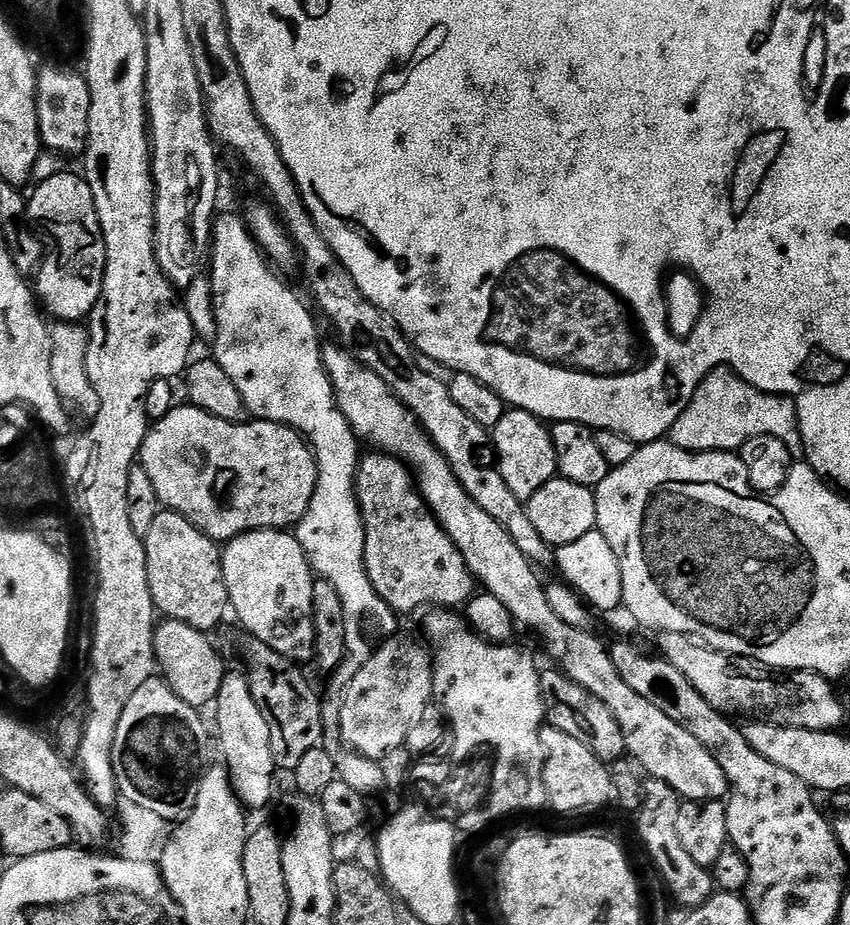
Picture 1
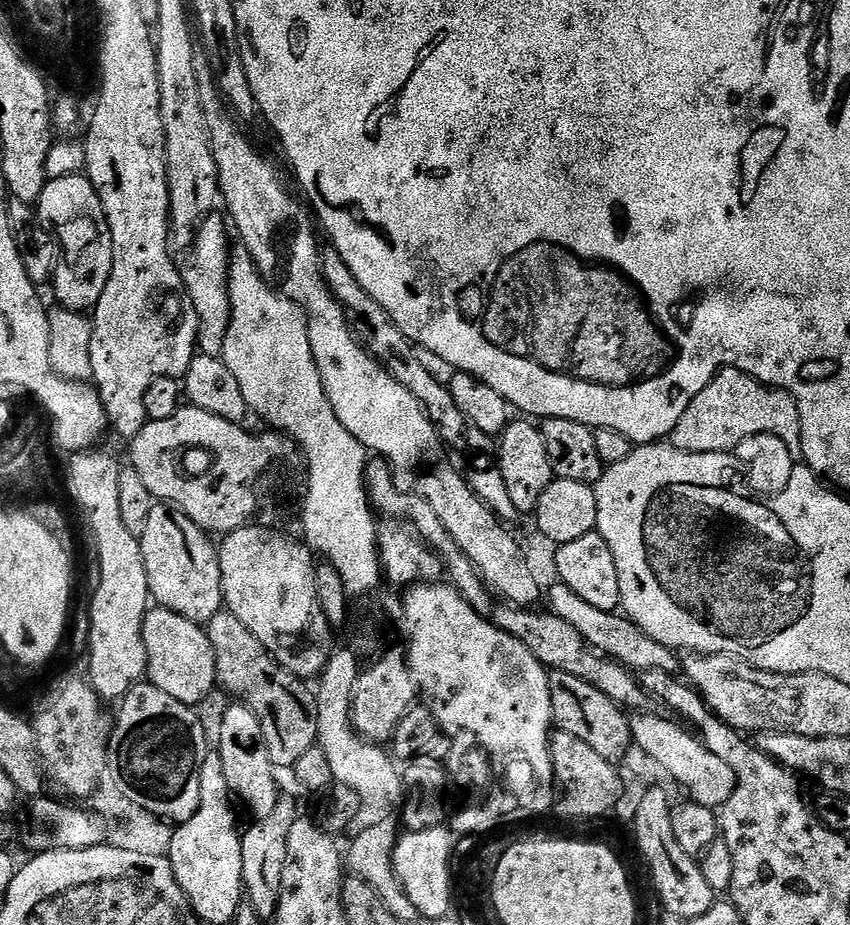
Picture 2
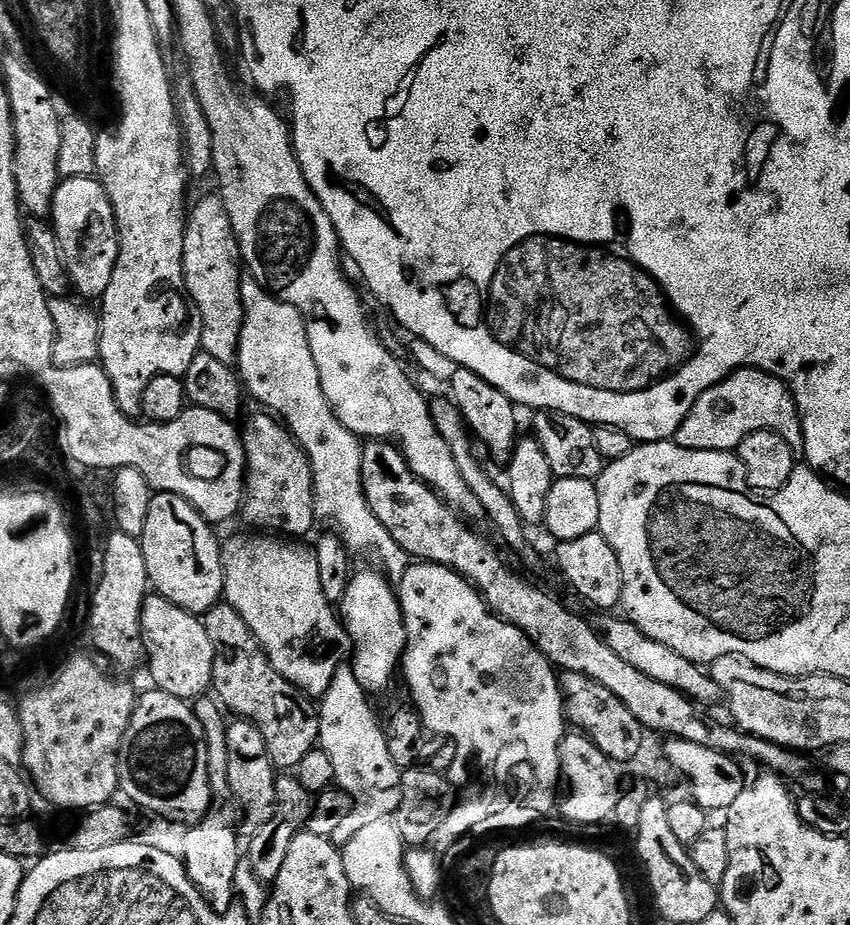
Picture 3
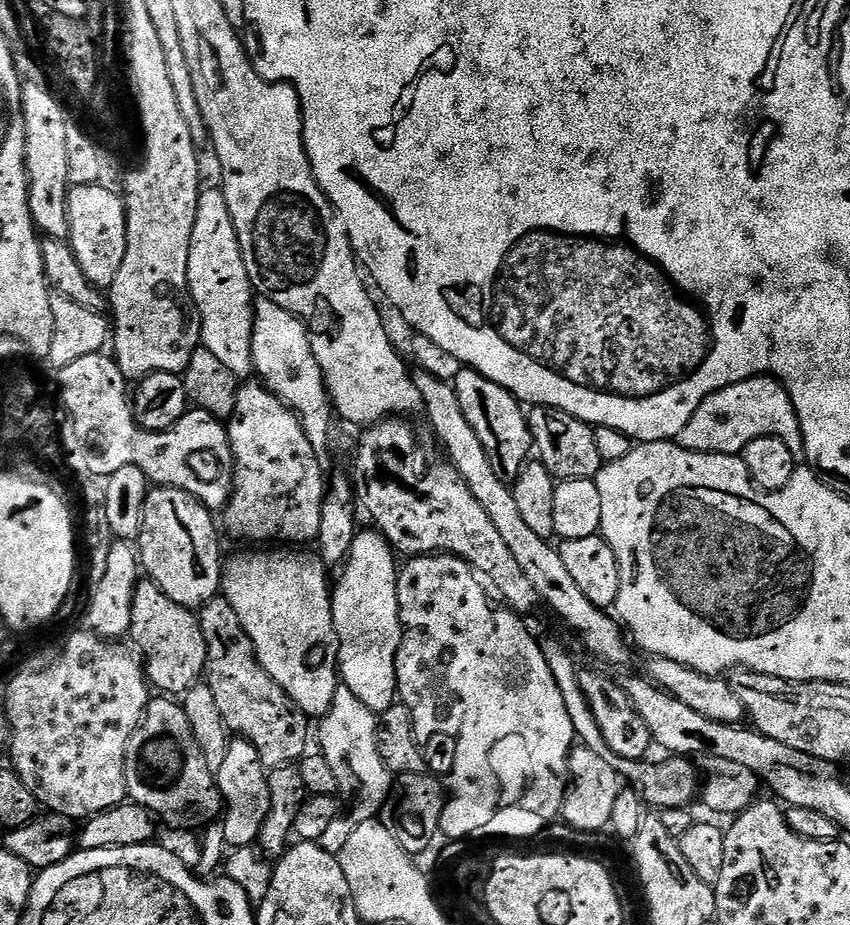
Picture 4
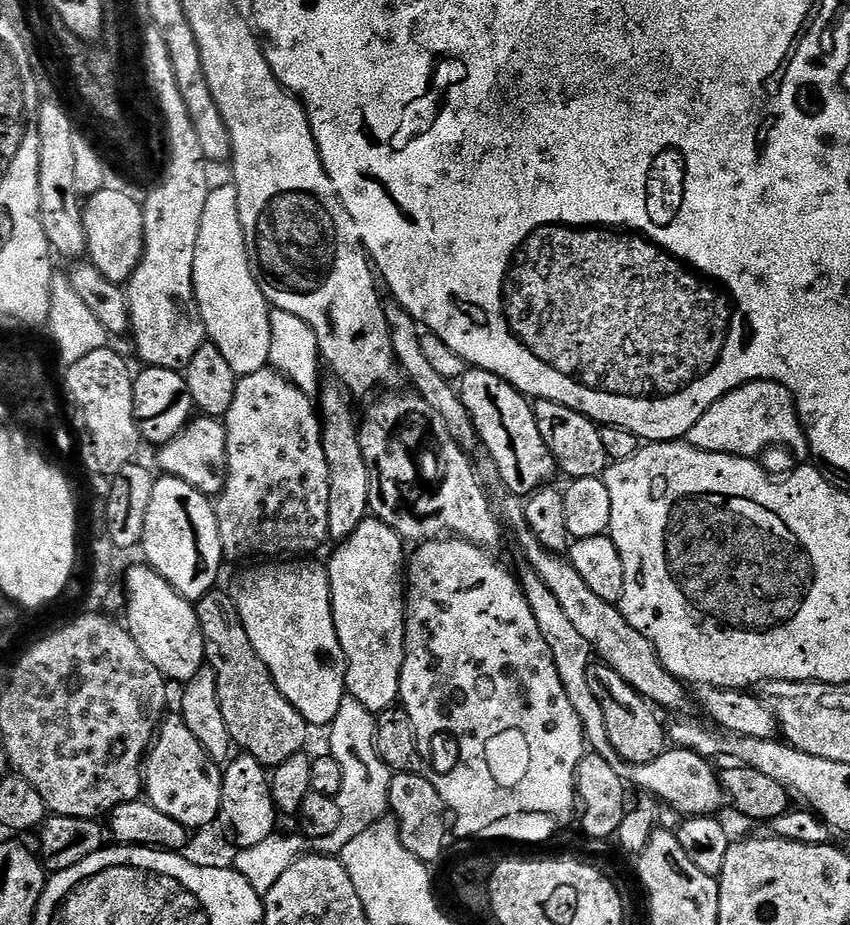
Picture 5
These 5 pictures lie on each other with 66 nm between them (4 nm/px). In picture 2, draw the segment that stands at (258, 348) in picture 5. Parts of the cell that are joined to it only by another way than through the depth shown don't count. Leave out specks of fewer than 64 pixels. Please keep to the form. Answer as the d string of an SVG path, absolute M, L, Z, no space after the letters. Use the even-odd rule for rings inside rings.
M209 214L200 224L200 229L196 231L196 239L192 241L192 247L187 253L188 261L182 264L182 275L190 302L194 302L194 310L198 310L199 351L205 356L223 357L226 330L230 326L232 317L228 293L228 261L230 259L228 232L230 236L230 228L223 215L222 217L216 215Z

